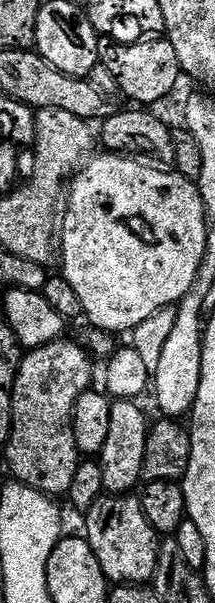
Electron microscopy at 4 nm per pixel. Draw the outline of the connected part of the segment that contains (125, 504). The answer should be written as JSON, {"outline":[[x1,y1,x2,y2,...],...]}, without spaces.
{"outline":[[106,493,92,507,85,510,86,530,84,536,92,547,107,582,119,585,141,585,153,582,160,535,144,516,141,500,134,495]]}

